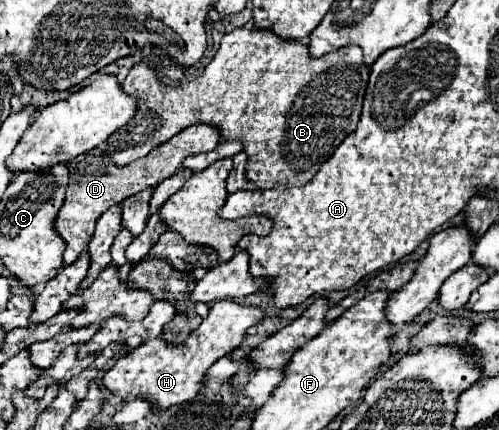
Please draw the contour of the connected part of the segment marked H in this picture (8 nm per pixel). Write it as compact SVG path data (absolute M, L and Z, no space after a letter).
M229 299L215 301L209 309L207 319L195 331L189 333L185 343L171 345L161 337L141 343L139 347L123 355L105 373L103 385L121 399L127 399L129 395L147 395L147 399L153 401L153 405L159 409L167 409L171 405L191 401L203 389L203 379L207 369L223 355L229 355L233 349L237 349L247 329L263 321L263 317L265 315L261 307L239 305Z

